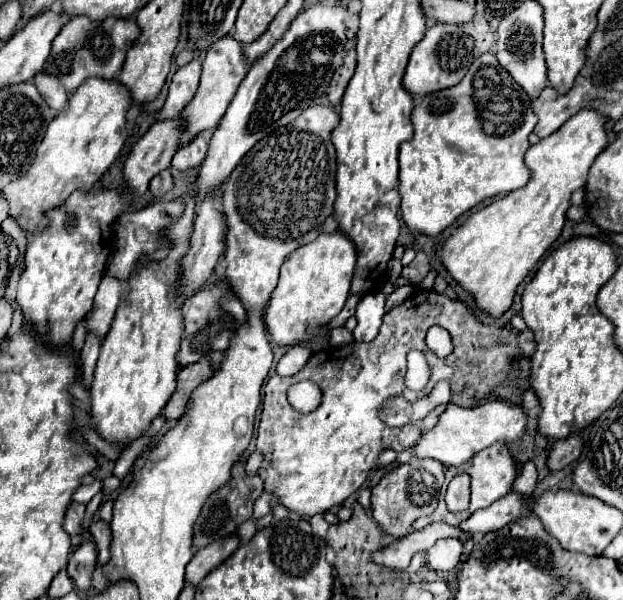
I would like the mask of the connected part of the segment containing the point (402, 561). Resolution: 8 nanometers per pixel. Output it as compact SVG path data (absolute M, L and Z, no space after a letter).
M431 523L425 529L413 531L393 543L389 543L387 547L379 549L375 553L375 557L371 557L371 561L375 561L377 565L385 565L389 569L401 571L409 565L409 561L415 553L429 549L441 537L461 537L461 531L447 523Z

